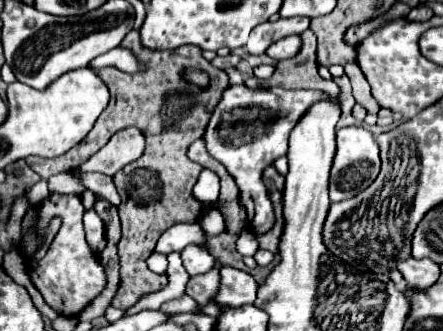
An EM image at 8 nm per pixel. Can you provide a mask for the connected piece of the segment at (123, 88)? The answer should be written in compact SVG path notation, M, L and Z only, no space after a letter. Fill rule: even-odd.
M131 30L121 42L121 46L131 48L137 58L147 66L147 72L125 74L113 66L101 68L97 74L107 84L111 92L111 102L97 118L93 130L63 156L57 156L53 160L33 156L25 162L41 178L51 178L53 174L69 170L69 154L95 154L109 142L115 132L129 126L135 126L143 132L147 140L145 154L139 160L127 164L125 172L117 172L113 178L117 192L123 200L123 204L119 206L123 236L117 246L121 256L121 286L113 300L113 306L127 310L143 294L151 294L167 286L167 276L157 276L147 268L145 262L155 250L159 236L177 222L197 220L205 208L191 194L191 188L195 186L203 168L187 158L187 148L205 134L211 112L219 104L223 90L229 86L229 78L223 70L215 68L201 56L199 46L179 46L177 50L145 50L145 46L141 46L137 30ZM189 66L201 68L211 76L209 90L191 88L185 80L181 80L181 72Z

